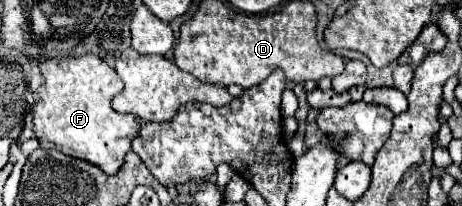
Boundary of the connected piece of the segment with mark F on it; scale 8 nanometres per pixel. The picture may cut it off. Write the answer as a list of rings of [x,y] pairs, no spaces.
[[[68,56],[58,60],[46,60],[44,64],[40,64],[40,70],[44,76],[44,86],[40,88],[42,102],[32,109],[34,136],[40,142],[40,148],[56,148],[66,156],[74,156],[98,166],[108,176],[115,175],[123,166],[126,154],[132,150],[132,140],[138,136],[142,126],[136,116],[118,114],[110,104],[112,98],[124,88],[124,82],[116,74],[116,70],[98,56]]]

